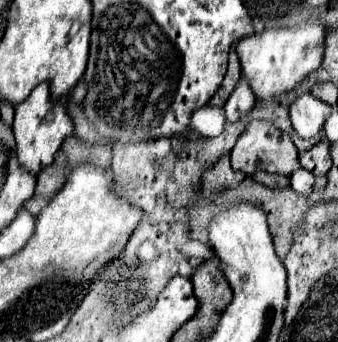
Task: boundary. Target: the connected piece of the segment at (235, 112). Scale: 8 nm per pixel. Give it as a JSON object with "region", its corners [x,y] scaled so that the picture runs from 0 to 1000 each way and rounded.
{"region":[[[725,228],[707,234],[695,269],[678,281],[678,292],[666,298],[666,345],[672,357],[695,357],[713,339],[725,339],[743,316],[754,310],[754,281],[731,246]]]}

